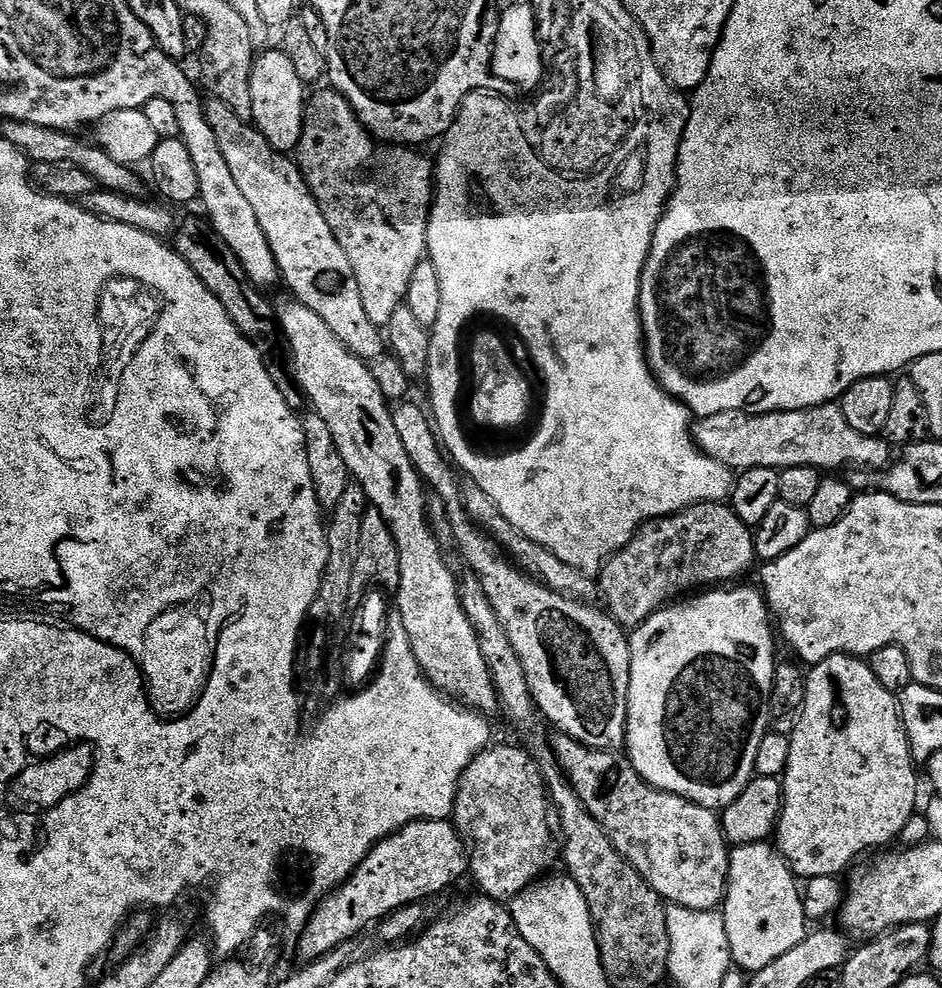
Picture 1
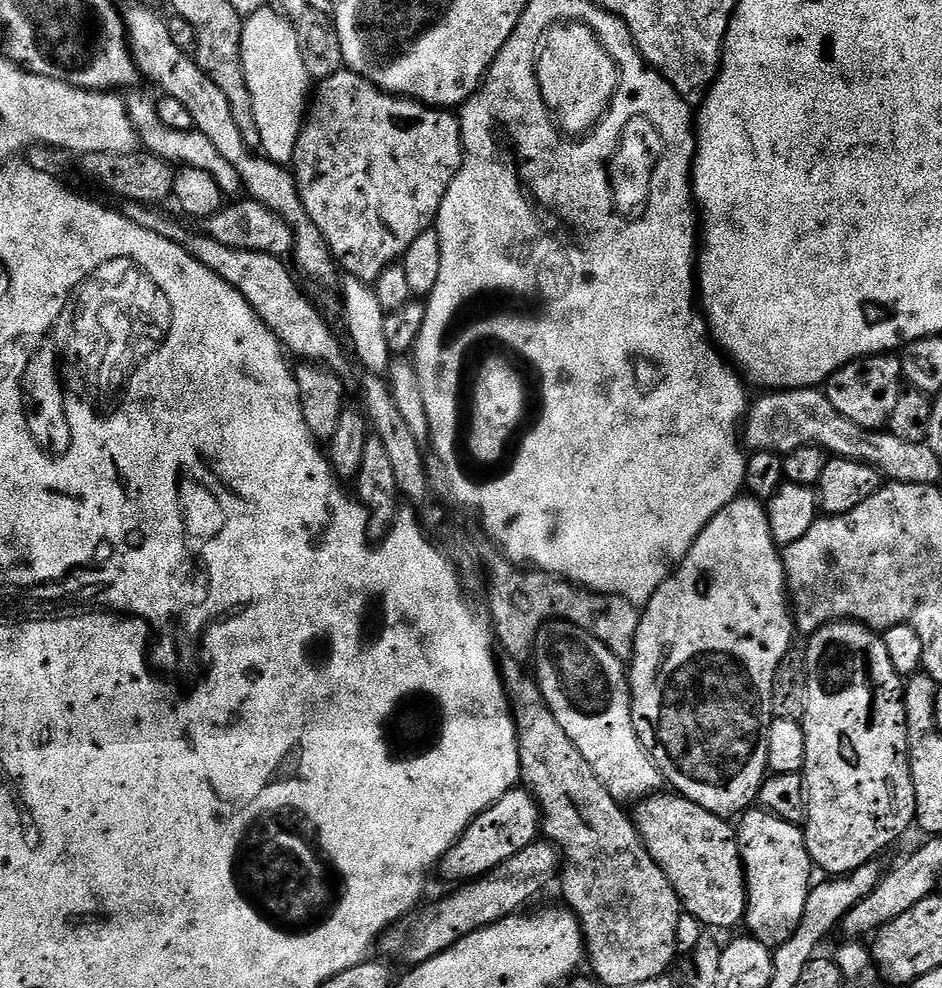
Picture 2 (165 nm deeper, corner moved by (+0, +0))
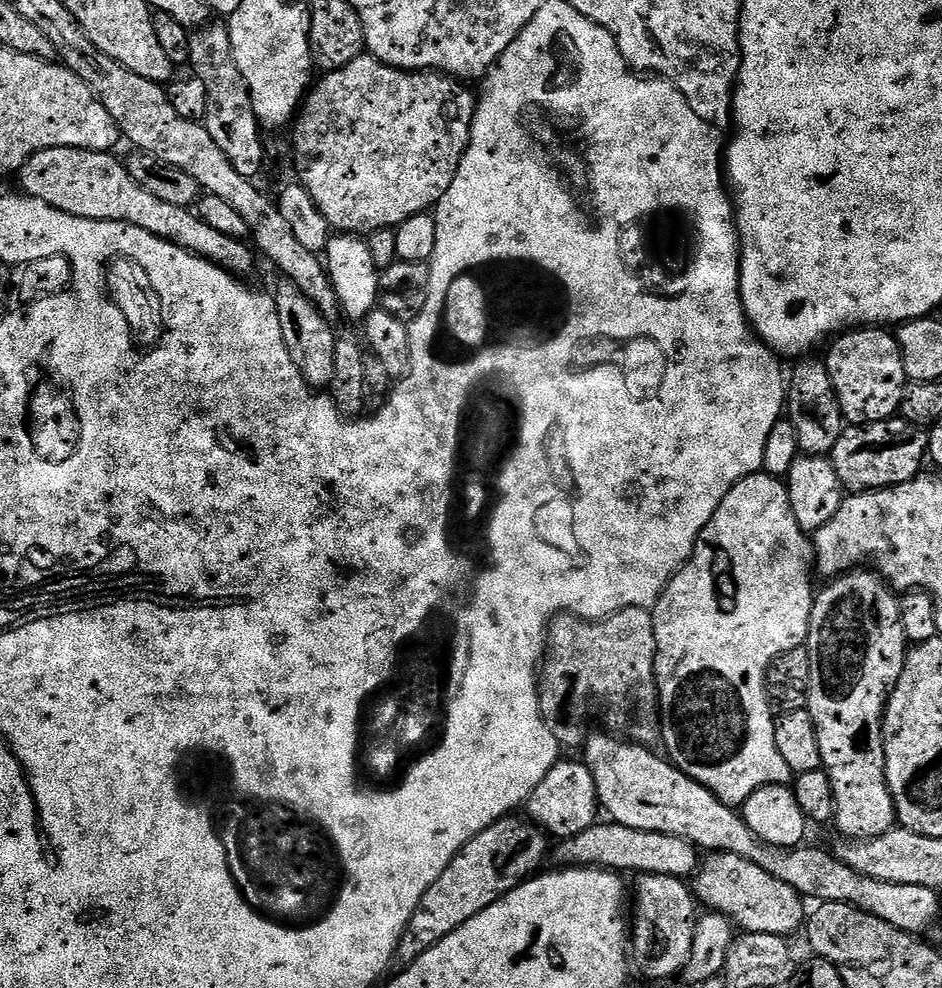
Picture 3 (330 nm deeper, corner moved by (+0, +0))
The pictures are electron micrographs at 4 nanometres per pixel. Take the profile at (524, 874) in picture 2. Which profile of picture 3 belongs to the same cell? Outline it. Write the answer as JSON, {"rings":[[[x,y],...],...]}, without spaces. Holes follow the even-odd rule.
{"rings":[[[598,822],[594,826],[590,826],[590,830],[582,830],[582,834],[578,834],[574,838],[559,841],[554,848],[557,865],[575,866],[577,868],[603,868],[615,870],[621,874],[636,872],[635,874],[666,874],[667,876],[688,878],[695,873],[702,863],[701,853],[696,845],[691,844],[689,840],[683,840],[674,834],[662,834],[654,830],[634,830],[630,826],[622,826],[615,822],[607,823]]]}

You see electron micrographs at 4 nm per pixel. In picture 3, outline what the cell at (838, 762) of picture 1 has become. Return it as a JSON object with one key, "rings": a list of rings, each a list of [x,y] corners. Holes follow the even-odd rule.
{"rings":[[[853,570],[843,576],[837,576],[824,589],[815,593],[810,614],[810,626],[808,627],[808,639],[806,647],[810,654],[810,690],[808,691],[808,712],[814,718],[814,730],[818,730],[818,750],[820,751],[821,765],[826,769],[830,778],[830,786],[834,794],[834,828],[841,833],[841,837],[850,840],[869,840],[875,836],[886,834],[890,829],[897,827],[896,807],[892,801],[892,795],[886,782],[886,770],[884,769],[884,706],[888,703],[888,695],[892,693],[892,687],[898,682],[902,674],[902,666],[906,655],[906,641],[902,630],[902,614],[900,613],[900,601],[897,593],[893,591],[883,576],[872,570]]]}

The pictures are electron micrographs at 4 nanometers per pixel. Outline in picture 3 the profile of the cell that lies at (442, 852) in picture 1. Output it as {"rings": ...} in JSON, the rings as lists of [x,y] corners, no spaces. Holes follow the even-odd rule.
{"rings":[[[557,760],[554,766],[550,766],[550,774],[538,782],[526,801],[527,819],[557,841],[569,840],[582,834],[582,830],[590,830],[590,826],[598,823],[599,816],[596,815],[602,812],[598,786],[594,786],[594,774],[590,774],[587,764],[576,760]]]}

